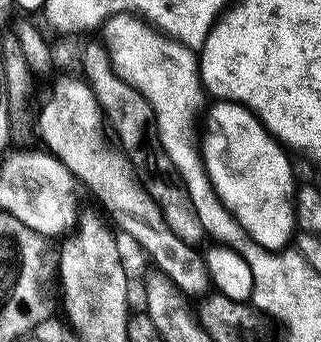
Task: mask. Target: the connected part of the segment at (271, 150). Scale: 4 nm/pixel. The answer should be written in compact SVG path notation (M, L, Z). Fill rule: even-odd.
M220 100L212 105L205 124L205 142L201 144L207 177L239 225L262 248L278 253L292 243L297 232L294 198L297 179L283 153L284 145L270 136L260 120L242 104Z

